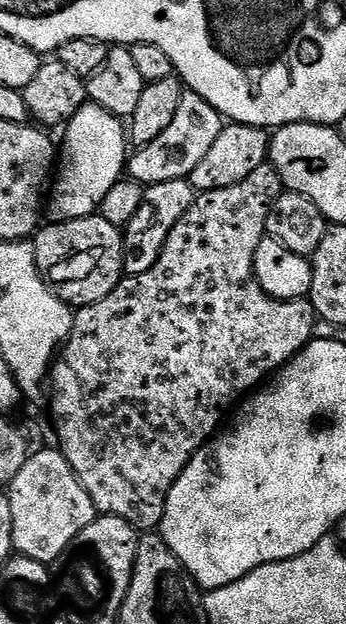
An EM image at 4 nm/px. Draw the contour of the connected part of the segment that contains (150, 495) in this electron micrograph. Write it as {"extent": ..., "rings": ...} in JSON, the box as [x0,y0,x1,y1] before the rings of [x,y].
{"extent":[50,164,318,532],"rings":[[[270,164],[258,167],[254,172],[250,172],[250,176],[246,176],[246,180],[238,184],[230,184],[230,188],[203,191],[190,208],[190,212],[186,212],[186,216],[182,216],[182,220],[174,224],[162,248],[162,256],[158,256],[150,272],[121,278],[114,292],[110,292],[110,296],[89,306],[81,306],[75,311],[70,336],[60,347],[50,367],[50,387],[52,386],[53,390],[52,422],[56,425],[56,438],[60,441],[58,449],[66,456],[70,468],[74,468],[74,476],[78,476],[82,488],[86,488],[90,500],[94,500],[97,515],[118,516],[129,522],[137,532],[155,531],[164,515],[170,488],[174,488],[186,464],[190,464],[190,460],[203,448],[205,442],[221,429],[229,411],[245,395],[255,391],[265,381],[263,378],[268,373],[271,375],[279,371],[309,342],[313,341],[318,319],[311,301],[308,298],[295,298],[283,302],[277,298],[271,298],[262,288],[262,284],[258,284],[254,272],[254,252],[258,252],[258,244],[266,237],[268,217],[272,206],[283,193],[285,193],[284,181],[280,179],[279,172]]]}

